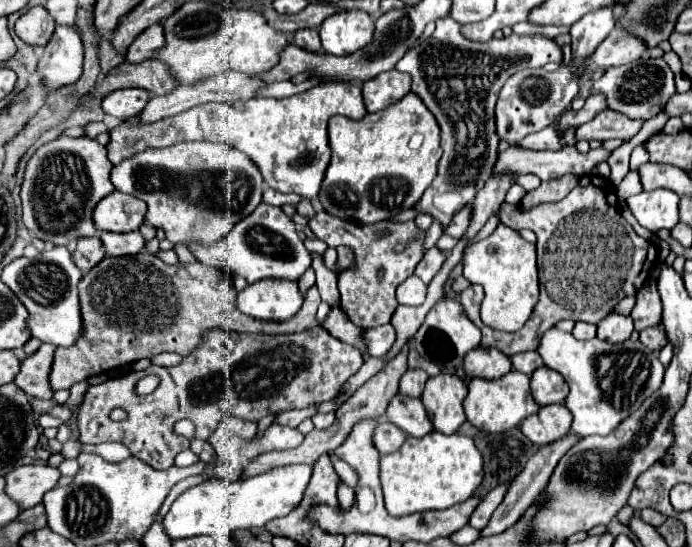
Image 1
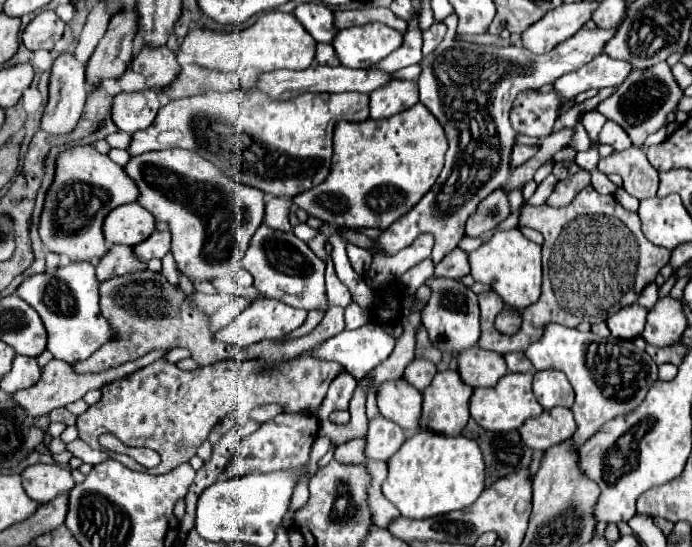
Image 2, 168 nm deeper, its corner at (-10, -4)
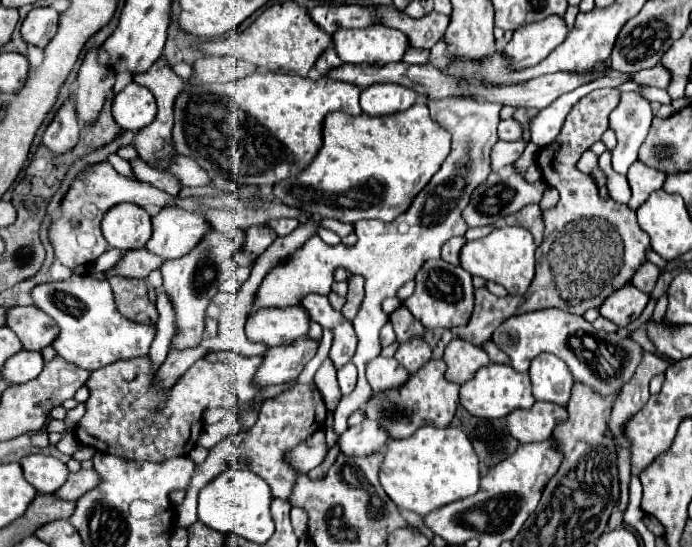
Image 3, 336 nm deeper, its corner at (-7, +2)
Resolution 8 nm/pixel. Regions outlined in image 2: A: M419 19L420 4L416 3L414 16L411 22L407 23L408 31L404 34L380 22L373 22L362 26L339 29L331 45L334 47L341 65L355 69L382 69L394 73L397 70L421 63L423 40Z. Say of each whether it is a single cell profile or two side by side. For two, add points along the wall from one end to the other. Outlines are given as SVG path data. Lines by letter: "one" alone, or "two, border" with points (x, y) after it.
A: two, border (403, 34), (401, 44), (392, 53), (371, 67)

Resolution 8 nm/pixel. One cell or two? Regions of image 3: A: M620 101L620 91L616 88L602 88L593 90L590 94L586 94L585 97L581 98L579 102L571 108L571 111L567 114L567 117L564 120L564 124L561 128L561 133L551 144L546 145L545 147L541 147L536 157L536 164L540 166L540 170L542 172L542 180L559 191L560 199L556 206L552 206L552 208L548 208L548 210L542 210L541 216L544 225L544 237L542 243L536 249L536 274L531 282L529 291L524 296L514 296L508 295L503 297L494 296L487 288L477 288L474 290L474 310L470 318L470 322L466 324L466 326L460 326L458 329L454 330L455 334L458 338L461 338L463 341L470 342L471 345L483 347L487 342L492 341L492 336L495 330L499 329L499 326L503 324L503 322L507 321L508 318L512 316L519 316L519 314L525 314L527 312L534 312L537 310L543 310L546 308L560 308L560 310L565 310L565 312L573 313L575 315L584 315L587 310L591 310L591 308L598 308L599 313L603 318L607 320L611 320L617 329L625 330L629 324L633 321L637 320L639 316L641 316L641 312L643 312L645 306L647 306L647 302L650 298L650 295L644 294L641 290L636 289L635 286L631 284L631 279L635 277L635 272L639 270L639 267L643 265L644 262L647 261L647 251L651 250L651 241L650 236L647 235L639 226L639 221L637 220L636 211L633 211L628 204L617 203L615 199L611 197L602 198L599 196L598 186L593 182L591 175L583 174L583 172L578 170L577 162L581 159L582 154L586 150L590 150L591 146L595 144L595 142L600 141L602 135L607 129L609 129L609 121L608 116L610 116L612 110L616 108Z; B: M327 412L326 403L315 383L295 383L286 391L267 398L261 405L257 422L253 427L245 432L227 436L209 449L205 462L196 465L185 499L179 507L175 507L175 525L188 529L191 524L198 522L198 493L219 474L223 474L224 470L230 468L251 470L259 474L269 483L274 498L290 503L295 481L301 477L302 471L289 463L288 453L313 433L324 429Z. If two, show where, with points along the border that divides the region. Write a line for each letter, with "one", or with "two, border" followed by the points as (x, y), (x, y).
A: two, border (630, 284), (614, 291), (598, 309)
B: one

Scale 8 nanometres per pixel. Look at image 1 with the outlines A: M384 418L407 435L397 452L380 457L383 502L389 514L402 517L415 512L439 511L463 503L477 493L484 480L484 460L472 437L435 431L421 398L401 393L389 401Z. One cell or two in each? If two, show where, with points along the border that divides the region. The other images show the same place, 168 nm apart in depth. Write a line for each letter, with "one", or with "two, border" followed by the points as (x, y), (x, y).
A: two, border (435, 431), (431, 431), (421, 437), (407, 436)

